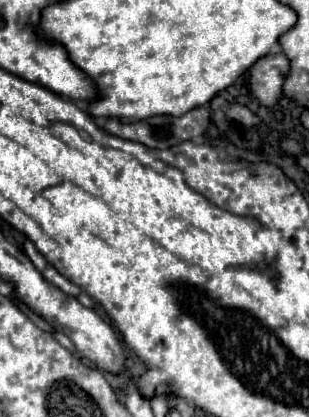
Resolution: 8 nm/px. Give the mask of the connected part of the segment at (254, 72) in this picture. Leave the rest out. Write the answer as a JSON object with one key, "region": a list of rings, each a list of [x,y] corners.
{"region":[[[268,53],[250,69],[250,87],[260,105],[274,107],[282,97],[282,83],[290,71],[290,61],[284,53]]]}

